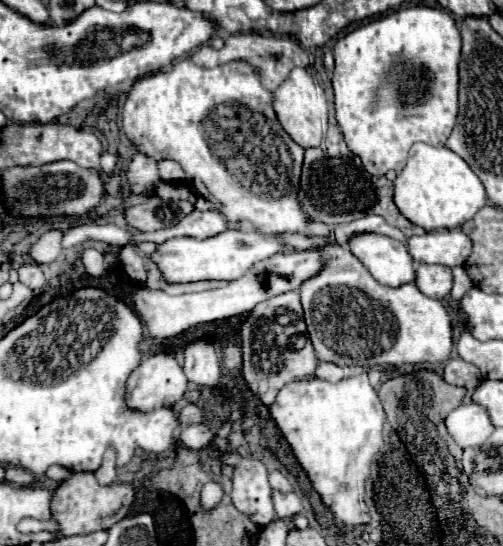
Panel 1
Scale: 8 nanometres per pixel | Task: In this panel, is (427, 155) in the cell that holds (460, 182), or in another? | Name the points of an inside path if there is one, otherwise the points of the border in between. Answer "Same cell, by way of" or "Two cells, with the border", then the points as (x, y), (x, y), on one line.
Same cell, by way of (446, 168)

